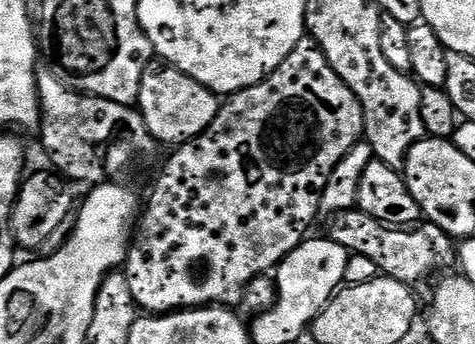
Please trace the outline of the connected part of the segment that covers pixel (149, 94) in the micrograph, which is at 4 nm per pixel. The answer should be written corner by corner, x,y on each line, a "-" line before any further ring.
170,66
155,67
148,67
147,73
141,78
141,90
137,101
139,113
143,115
145,126
160,145
186,144
211,125
221,107
220,97
181,70

